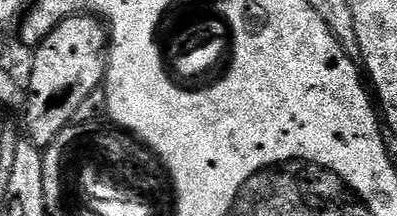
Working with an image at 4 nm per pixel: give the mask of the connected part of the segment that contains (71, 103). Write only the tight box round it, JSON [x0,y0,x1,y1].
[25,17,109,147]

